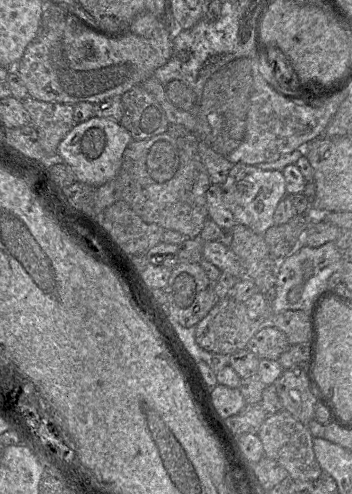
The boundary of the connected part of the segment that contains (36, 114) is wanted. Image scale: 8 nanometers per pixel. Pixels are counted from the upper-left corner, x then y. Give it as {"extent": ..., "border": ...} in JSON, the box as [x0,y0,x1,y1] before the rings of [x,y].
{"extent":[21,95,74,154],"border":[[[29,95],[21,100],[30,116],[30,124],[38,134],[38,142],[47,154],[57,153],[61,140],[74,126],[74,105],[43,102]]]}

